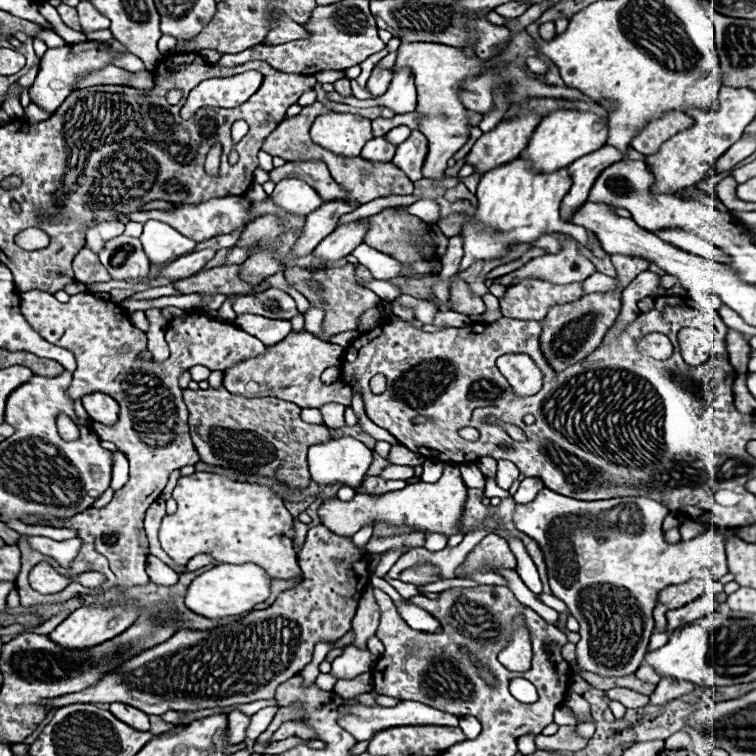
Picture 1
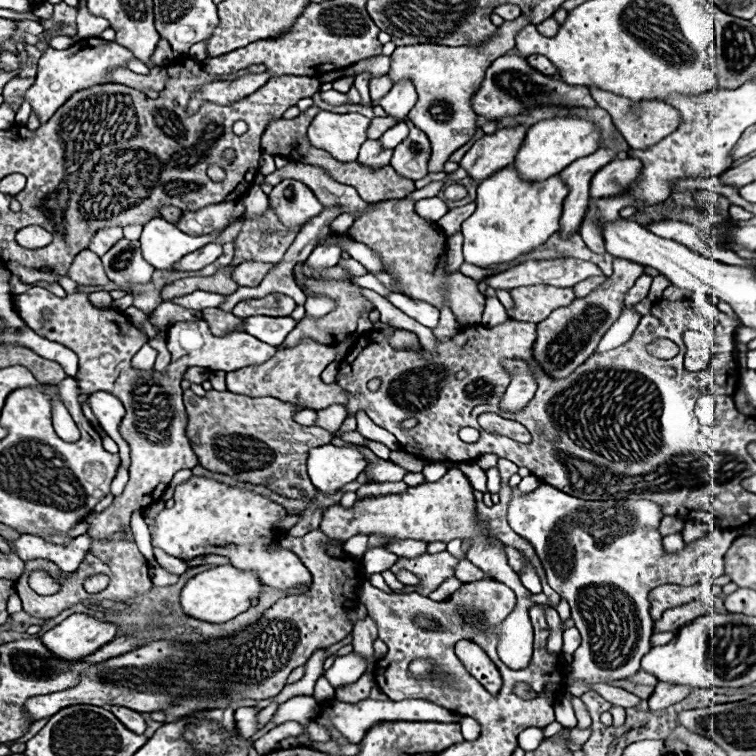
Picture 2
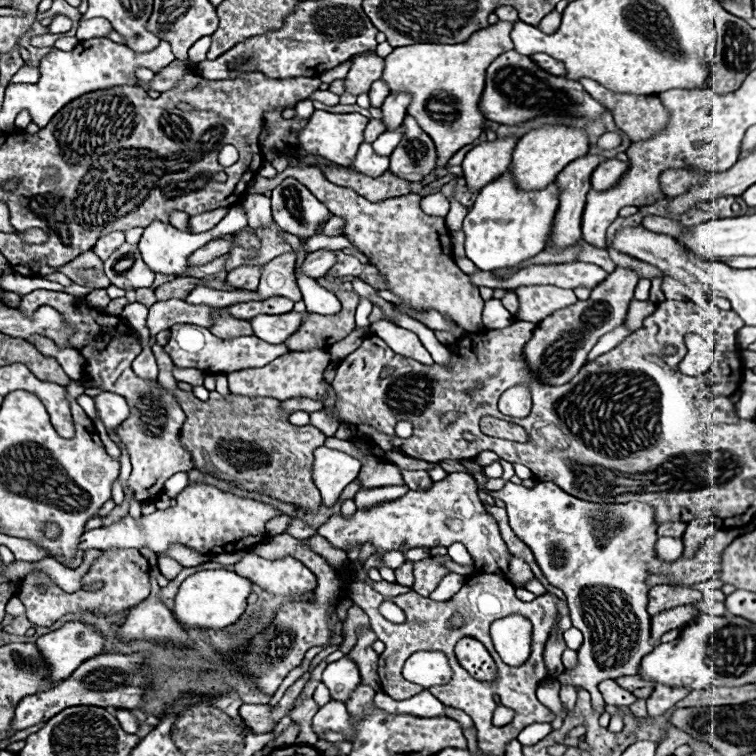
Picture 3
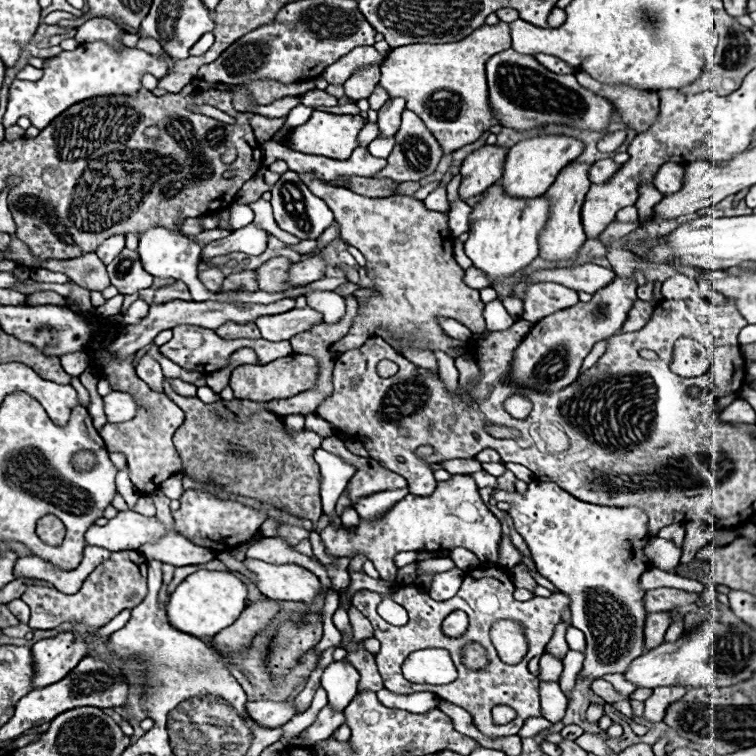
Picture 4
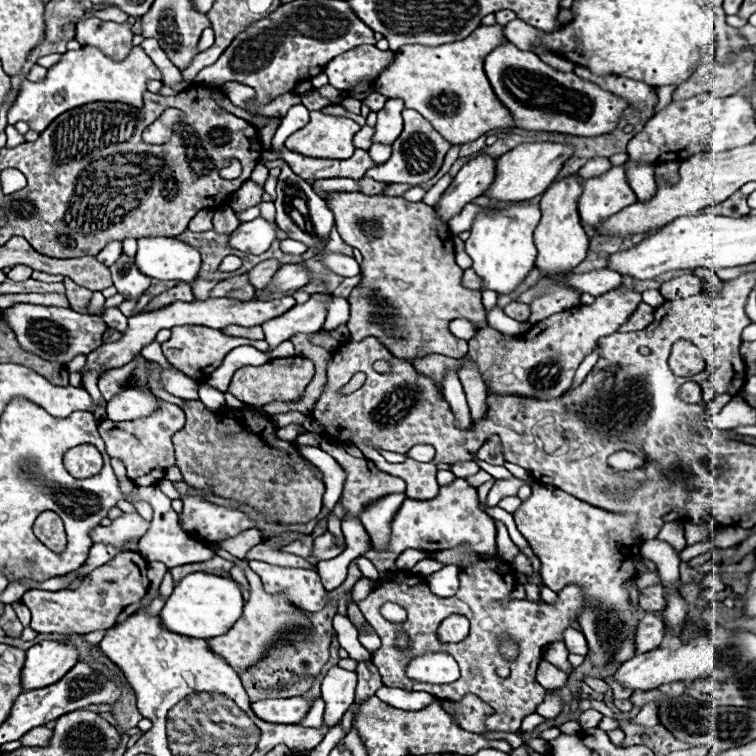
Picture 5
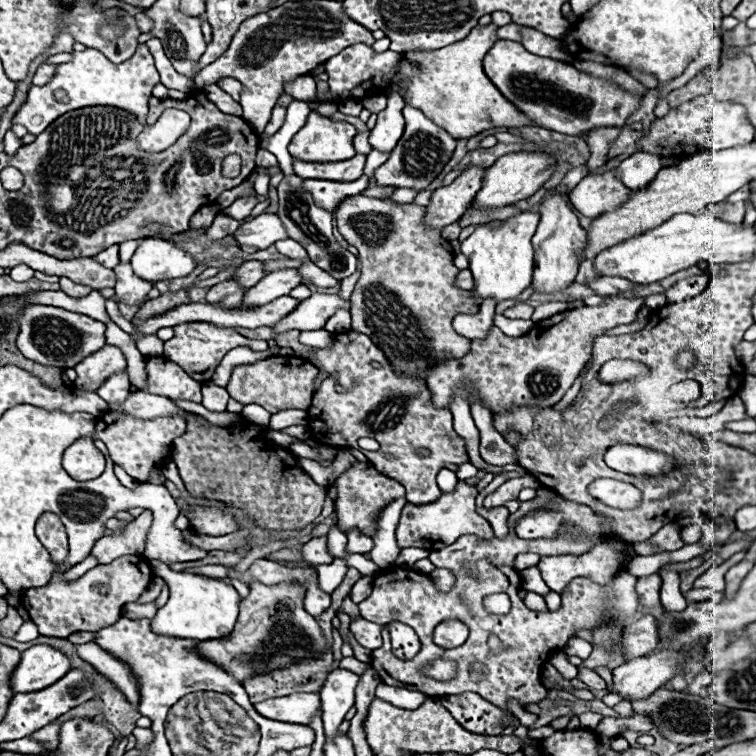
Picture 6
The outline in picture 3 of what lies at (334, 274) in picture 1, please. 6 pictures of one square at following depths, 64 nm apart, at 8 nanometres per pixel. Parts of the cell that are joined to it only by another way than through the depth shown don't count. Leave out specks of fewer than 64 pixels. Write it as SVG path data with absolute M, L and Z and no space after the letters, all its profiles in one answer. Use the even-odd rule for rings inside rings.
M336 292L336 296L342 302L342 312L336 316L306 318L300 330L286 340L290 350L328 348L332 346L332 342L346 338L354 330L354 312L358 306L358 296L354 292Z

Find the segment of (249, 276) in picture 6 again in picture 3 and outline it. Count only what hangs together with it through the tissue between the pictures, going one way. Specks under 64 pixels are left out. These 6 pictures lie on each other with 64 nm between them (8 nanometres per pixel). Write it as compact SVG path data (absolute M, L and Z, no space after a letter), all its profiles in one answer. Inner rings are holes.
M288 252L264 264L260 286L256 292L260 292L260 296L264 298L284 296L294 302L302 300L302 294L296 286L296 276L294 276L294 260L296 260L296 254Z

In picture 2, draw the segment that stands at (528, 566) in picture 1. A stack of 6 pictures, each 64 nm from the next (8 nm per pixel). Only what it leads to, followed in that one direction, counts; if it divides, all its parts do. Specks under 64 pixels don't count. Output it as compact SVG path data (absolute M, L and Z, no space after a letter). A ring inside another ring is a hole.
M526 568L526 572L522 574L522 584L532 592L532 594L540 594L542 592L542 586L540 586L540 578L536 576L534 568Z

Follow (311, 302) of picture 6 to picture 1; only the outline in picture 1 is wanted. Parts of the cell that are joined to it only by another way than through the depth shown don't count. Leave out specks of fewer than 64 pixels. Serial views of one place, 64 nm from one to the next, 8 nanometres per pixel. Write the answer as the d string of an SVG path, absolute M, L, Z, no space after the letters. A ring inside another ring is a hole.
M256 314L238 316L236 326L242 328L244 332L256 336L258 340L262 340L266 346L282 342L292 332L290 320L272 320L272 318L264 318L264 316L256 316Z

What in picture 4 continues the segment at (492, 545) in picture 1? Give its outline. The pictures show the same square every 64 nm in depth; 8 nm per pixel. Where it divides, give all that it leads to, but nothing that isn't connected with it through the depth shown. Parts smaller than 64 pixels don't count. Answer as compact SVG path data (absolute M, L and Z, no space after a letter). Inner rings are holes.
M520 564L512 568L512 580L514 580L514 586L516 586L516 588L526 588L526 590L530 590L530 592L534 592L534 588L536 588L534 578L532 578Z

